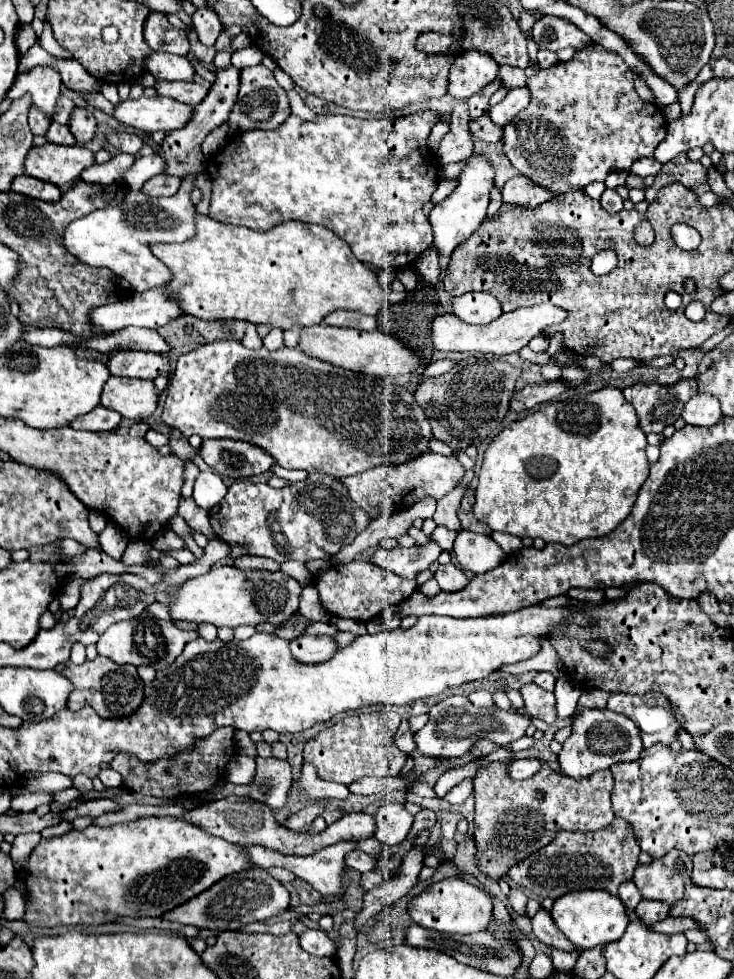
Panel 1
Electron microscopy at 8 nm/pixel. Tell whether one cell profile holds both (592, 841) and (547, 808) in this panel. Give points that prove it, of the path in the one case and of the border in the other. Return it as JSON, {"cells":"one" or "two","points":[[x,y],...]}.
{"cells":"two","points":[[525,860],[528,856],[539,852],[544,846],[550,844],[558,832],[595,832],[609,826],[615,817]]}

